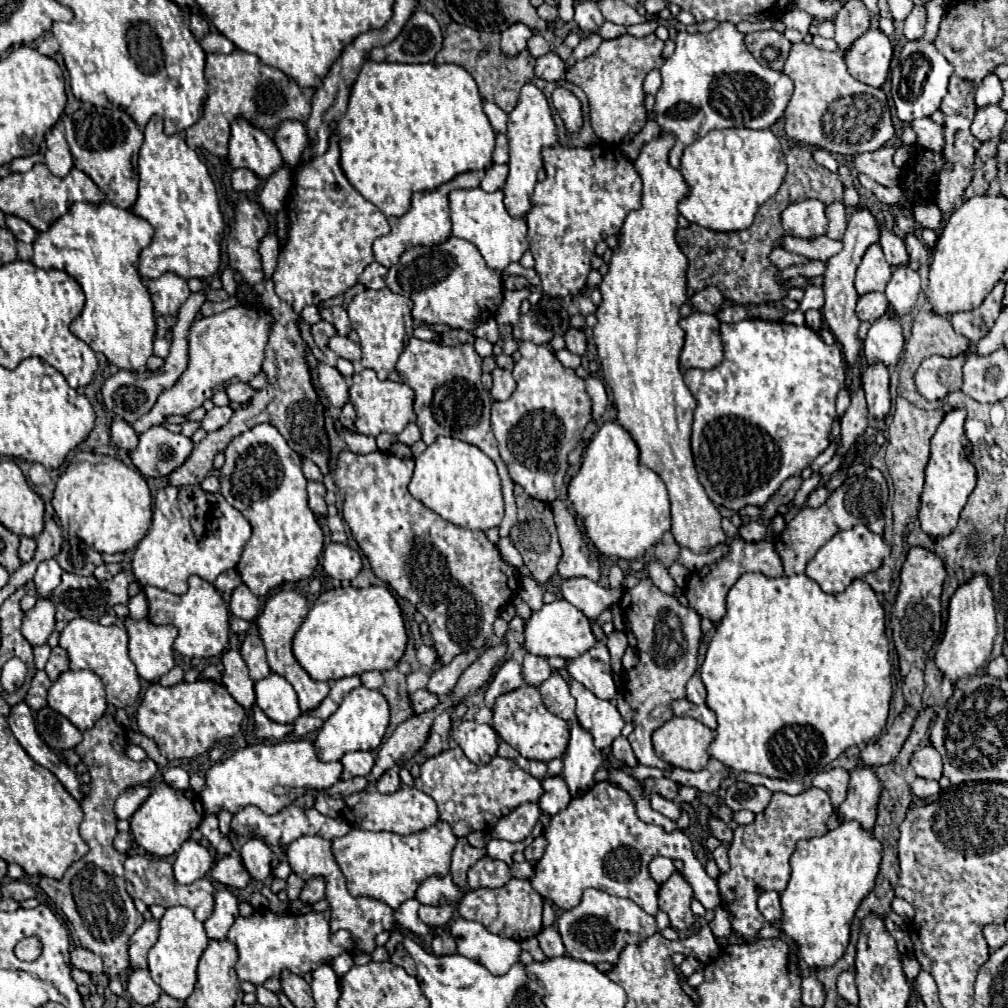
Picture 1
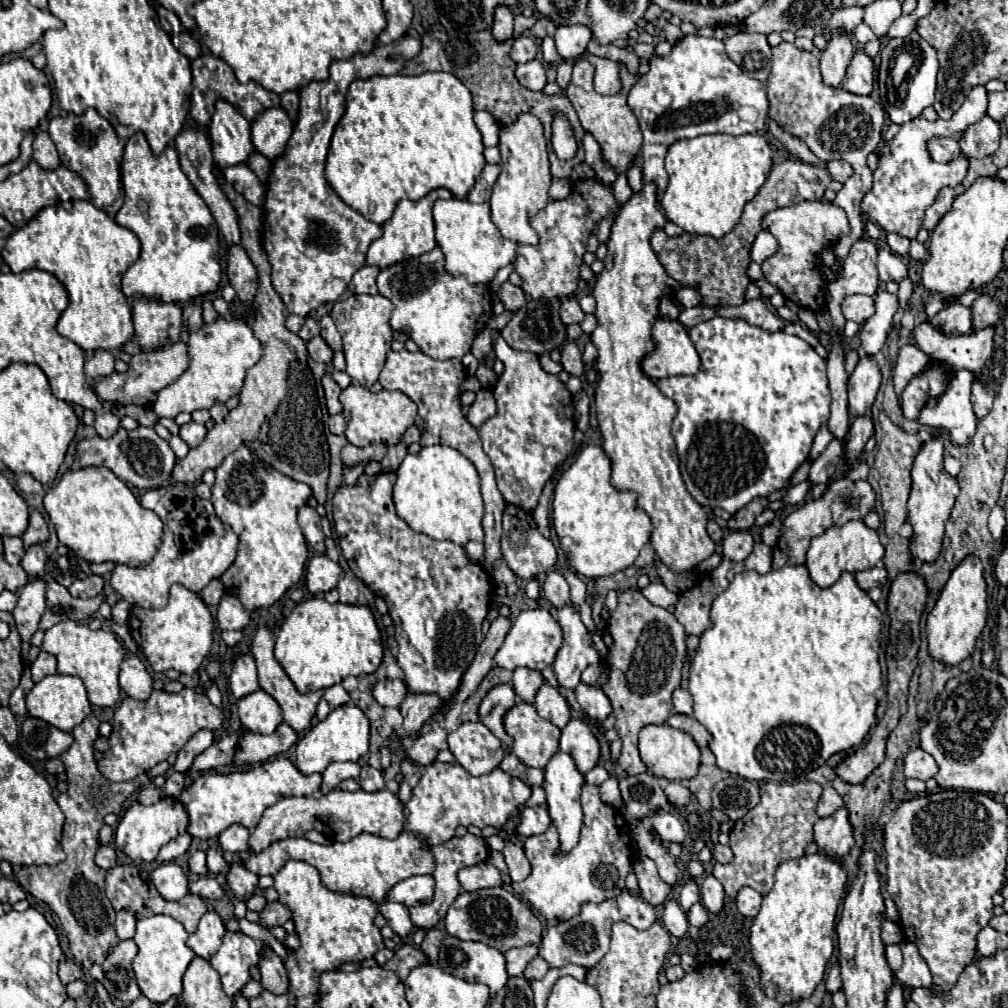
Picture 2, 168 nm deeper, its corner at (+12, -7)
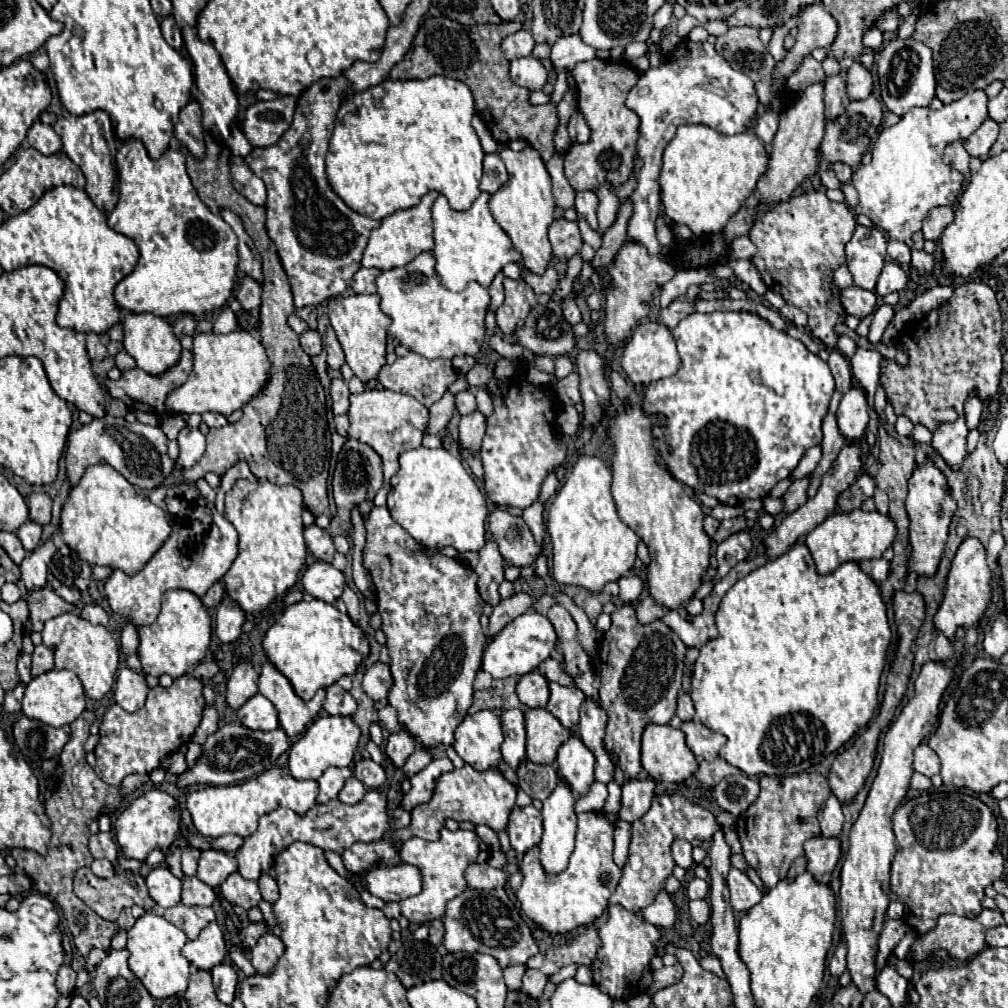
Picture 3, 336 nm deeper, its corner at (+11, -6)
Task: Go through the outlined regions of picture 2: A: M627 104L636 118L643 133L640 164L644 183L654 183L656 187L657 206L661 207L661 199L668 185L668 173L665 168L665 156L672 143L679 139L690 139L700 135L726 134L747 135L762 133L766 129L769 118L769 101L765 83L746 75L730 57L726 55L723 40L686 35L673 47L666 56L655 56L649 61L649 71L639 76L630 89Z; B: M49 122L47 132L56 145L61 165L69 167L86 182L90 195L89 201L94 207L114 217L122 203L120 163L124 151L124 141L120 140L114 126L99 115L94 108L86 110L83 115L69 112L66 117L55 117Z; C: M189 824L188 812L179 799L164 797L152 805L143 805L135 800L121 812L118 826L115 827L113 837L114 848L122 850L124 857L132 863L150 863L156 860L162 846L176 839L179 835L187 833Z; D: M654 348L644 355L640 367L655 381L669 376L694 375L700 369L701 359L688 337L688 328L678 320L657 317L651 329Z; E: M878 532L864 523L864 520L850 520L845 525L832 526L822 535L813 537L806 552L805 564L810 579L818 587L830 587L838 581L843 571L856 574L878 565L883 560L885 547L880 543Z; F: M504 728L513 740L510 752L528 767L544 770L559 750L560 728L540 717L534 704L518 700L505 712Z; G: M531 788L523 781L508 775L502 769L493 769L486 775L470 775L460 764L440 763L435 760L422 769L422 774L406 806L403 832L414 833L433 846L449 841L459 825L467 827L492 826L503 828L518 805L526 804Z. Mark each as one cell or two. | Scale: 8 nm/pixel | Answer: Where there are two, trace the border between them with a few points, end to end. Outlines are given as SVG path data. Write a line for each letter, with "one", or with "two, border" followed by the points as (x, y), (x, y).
A: one
B: one
C: one
D: one
E: one
F: one
G: one

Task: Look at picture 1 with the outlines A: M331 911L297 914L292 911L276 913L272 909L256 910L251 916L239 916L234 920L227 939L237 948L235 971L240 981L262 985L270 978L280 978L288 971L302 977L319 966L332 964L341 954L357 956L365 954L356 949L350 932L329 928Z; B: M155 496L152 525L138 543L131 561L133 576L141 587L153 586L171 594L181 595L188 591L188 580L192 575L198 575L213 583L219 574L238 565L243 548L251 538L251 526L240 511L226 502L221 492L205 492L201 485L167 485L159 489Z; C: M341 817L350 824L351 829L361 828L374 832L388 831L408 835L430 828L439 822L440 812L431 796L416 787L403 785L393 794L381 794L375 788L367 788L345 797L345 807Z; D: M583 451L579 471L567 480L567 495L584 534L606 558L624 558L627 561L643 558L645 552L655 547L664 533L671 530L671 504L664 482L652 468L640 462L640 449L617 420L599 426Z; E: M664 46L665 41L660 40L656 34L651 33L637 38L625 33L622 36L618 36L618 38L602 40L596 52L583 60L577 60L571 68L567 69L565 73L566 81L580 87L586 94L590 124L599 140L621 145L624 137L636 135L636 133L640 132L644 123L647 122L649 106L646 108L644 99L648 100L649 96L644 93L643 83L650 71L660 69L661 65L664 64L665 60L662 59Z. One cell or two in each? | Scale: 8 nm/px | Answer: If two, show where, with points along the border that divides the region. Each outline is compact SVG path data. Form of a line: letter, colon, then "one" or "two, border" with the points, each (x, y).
A: one
B: one
C: one
D: one
E: one

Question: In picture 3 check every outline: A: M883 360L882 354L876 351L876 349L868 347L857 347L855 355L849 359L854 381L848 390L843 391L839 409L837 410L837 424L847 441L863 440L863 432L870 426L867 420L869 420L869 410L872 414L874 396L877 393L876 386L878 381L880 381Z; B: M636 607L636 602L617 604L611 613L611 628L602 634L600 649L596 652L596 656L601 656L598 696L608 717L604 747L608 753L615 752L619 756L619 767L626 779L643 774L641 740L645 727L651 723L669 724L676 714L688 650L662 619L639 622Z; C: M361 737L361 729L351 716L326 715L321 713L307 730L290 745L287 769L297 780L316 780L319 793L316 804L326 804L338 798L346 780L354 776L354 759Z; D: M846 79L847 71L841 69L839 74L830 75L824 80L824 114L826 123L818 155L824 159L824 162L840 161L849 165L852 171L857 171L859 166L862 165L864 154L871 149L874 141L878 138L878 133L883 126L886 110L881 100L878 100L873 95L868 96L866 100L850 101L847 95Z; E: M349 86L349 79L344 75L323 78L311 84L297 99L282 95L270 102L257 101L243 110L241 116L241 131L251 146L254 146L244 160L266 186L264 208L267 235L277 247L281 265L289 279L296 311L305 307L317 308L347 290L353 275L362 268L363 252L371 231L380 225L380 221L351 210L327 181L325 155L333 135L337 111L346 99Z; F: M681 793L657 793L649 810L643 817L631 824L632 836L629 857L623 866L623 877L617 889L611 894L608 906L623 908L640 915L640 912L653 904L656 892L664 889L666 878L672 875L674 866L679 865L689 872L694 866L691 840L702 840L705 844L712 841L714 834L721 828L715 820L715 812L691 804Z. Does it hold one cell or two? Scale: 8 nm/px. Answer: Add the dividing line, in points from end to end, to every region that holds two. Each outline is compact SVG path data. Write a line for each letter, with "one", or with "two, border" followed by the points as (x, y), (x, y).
A: two, border (853, 382), (864, 391), (867, 402), (871, 406)
B: one
C: two, border (352, 766), (330, 766), (318, 780)
D: two, border (849, 100), (845, 109), (840, 114), (826, 119)
E: two, border (296, 99), (292, 120), (288, 128), (271, 145), (254, 147)
F: two, border (689, 841), (684, 837), (677, 837), (671, 843), (671, 856), (676, 864)

